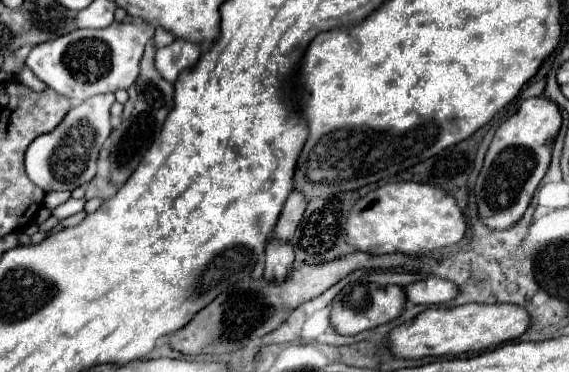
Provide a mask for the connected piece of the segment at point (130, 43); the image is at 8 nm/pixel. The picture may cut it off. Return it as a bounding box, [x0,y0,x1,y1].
[27,21,155,101]

